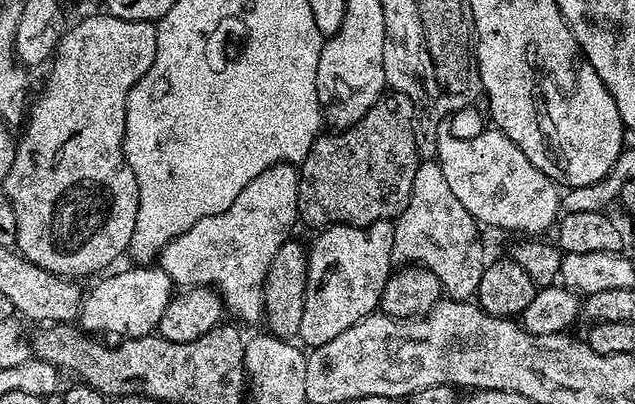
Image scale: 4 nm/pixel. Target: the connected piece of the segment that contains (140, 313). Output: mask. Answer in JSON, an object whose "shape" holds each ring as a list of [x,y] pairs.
{"shape":[[[134,264],[131,267],[131,270],[115,269],[110,272],[115,274],[107,273],[107,278],[99,286],[88,290],[80,311],[83,331],[98,336],[101,330],[107,330],[110,334],[132,338],[143,338],[145,334],[157,331],[160,316],[164,316],[164,308],[168,308],[176,293],[174,282],[157,265]]]}

